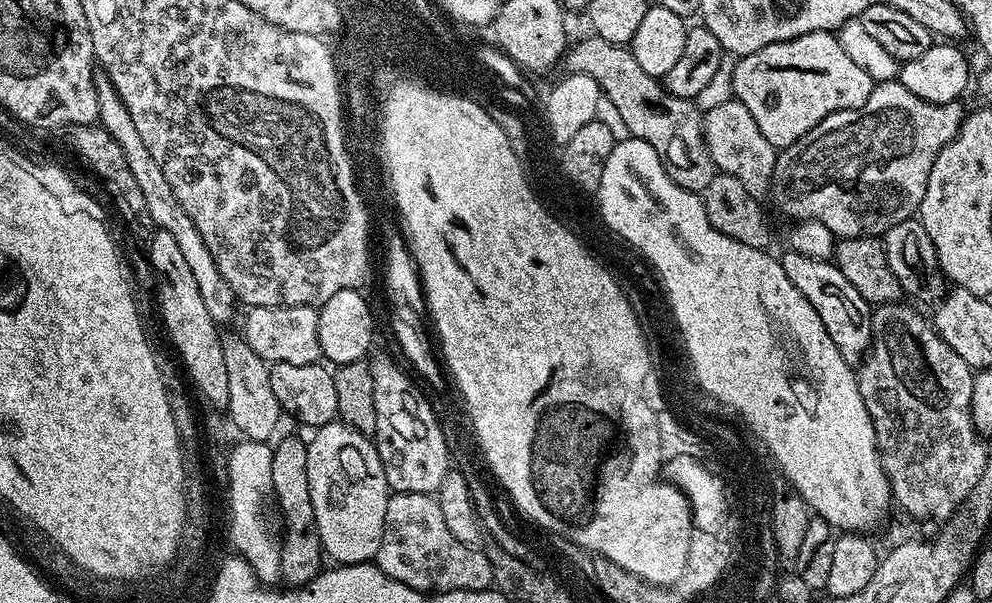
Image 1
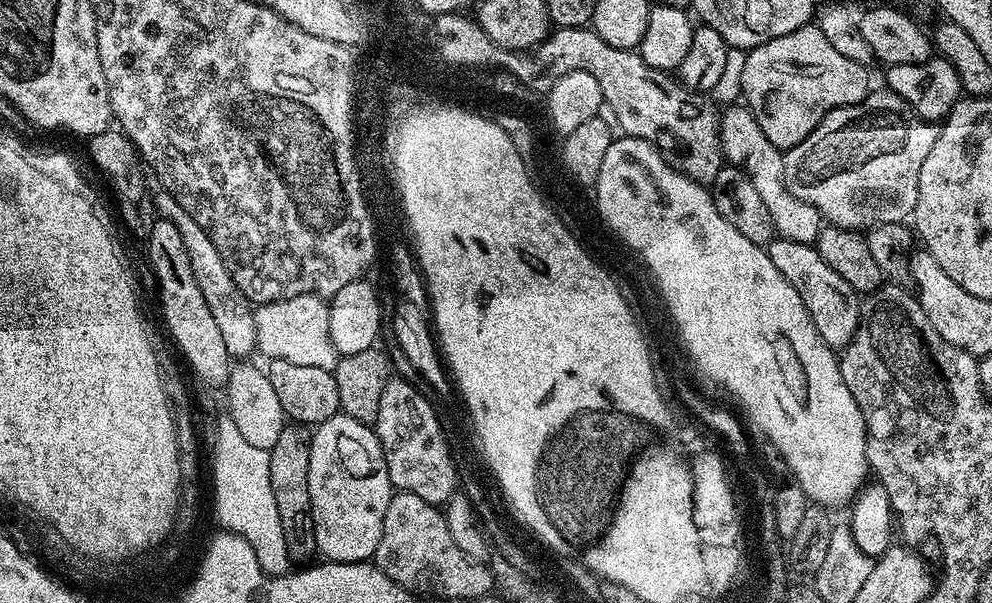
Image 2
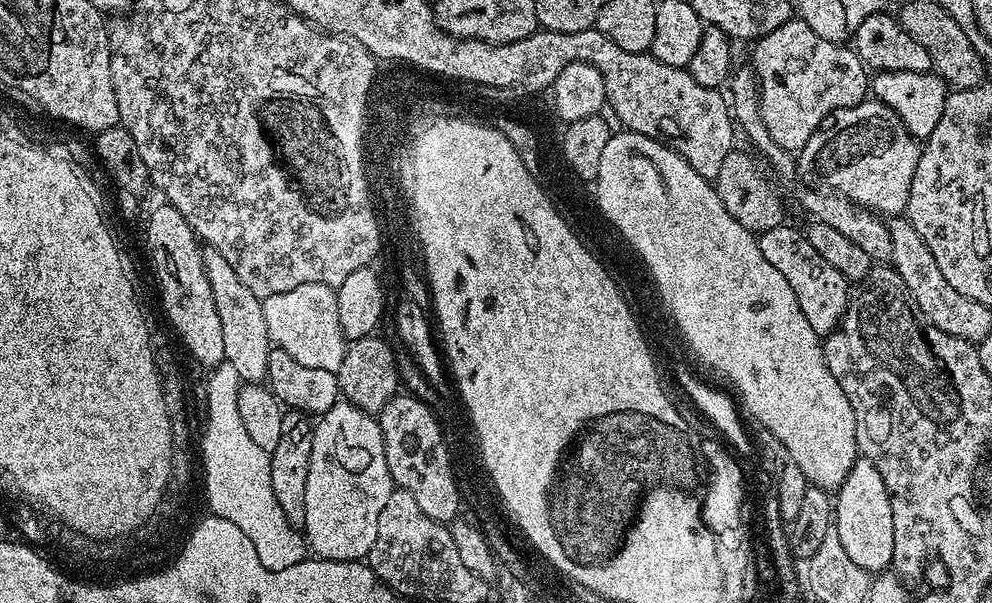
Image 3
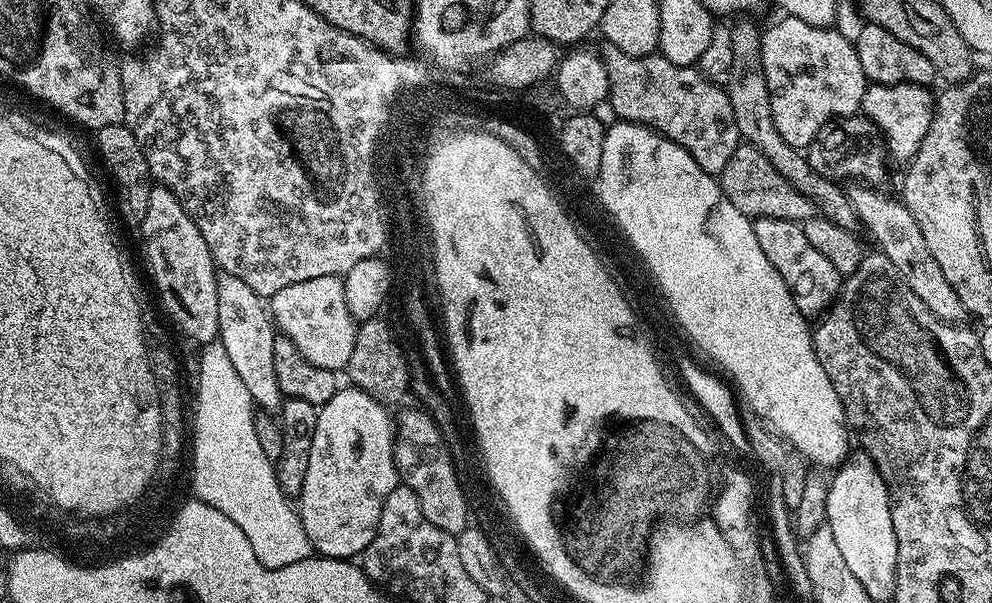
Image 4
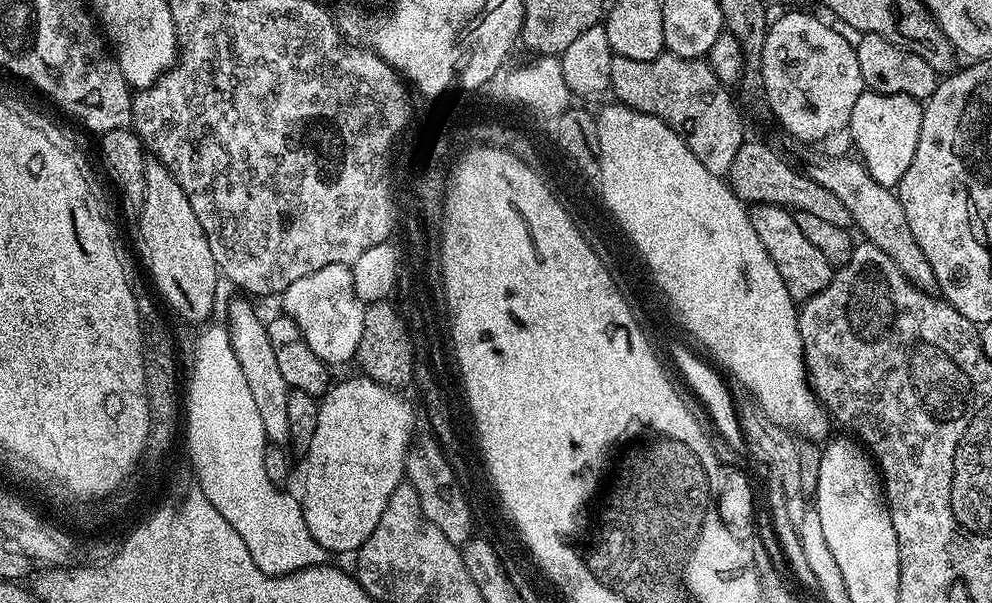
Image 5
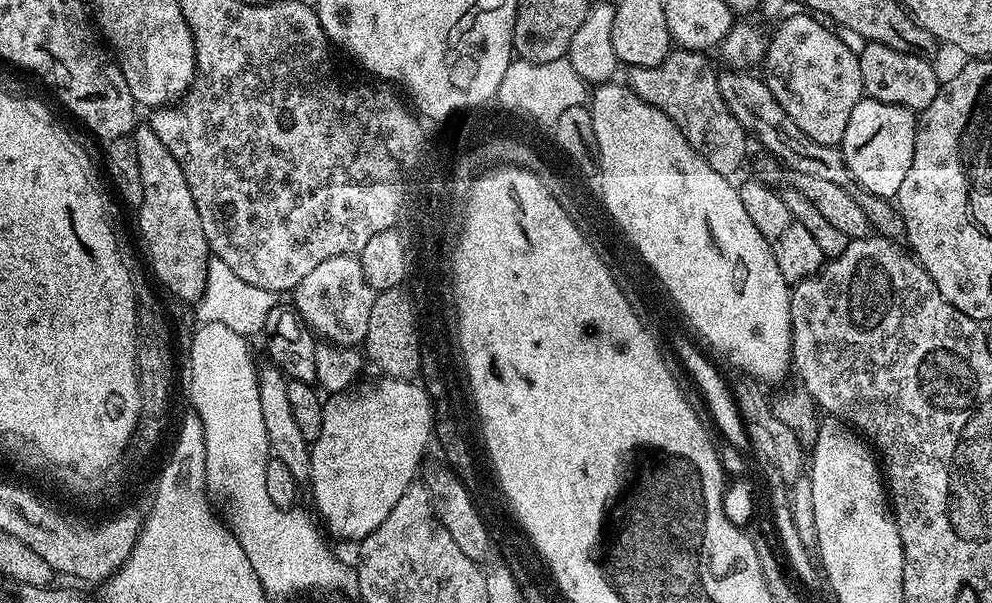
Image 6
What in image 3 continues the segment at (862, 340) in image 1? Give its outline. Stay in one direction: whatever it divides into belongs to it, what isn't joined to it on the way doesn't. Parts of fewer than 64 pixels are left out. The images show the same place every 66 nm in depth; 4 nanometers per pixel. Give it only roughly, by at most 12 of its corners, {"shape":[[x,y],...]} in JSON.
{"shape":[[785,222],[759,233],[806,322],[823,338],[846,314],[850,281]]}

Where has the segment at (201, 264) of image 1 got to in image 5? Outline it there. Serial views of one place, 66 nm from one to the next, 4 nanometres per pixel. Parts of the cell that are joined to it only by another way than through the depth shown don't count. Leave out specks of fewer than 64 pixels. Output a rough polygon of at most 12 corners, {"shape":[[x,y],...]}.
{"shape":[[232,298],[226,327],[268,444],[290,441],[288,399],[268,325]]}

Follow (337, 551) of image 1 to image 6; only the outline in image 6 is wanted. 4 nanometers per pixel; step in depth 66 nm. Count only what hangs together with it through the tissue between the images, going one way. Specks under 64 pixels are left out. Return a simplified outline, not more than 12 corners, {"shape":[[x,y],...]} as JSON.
{"shape":[[423,383],[324,400],[311,441],[323,527],[382,526],[433,439]]}

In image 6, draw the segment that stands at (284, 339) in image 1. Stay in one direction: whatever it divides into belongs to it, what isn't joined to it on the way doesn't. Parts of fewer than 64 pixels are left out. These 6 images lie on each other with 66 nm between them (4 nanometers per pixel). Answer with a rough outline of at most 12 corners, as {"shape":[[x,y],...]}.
{"shape":[[355,255],[326,258],[294,290],[317,337],[363,345],[376,292]]}

